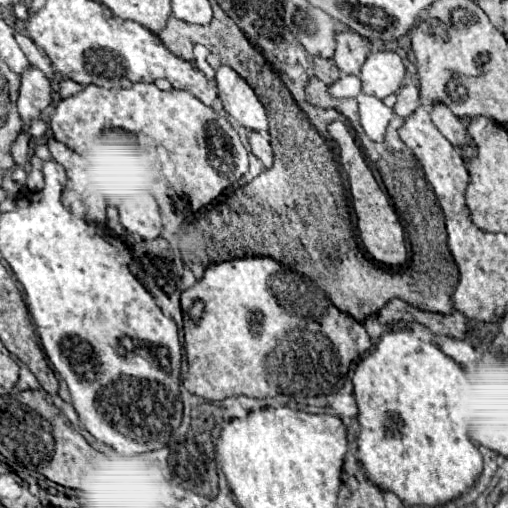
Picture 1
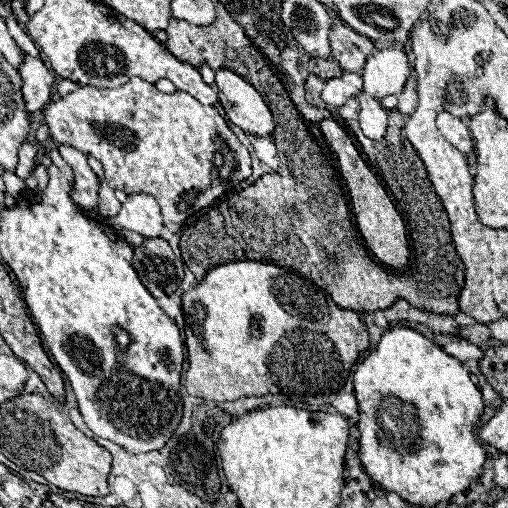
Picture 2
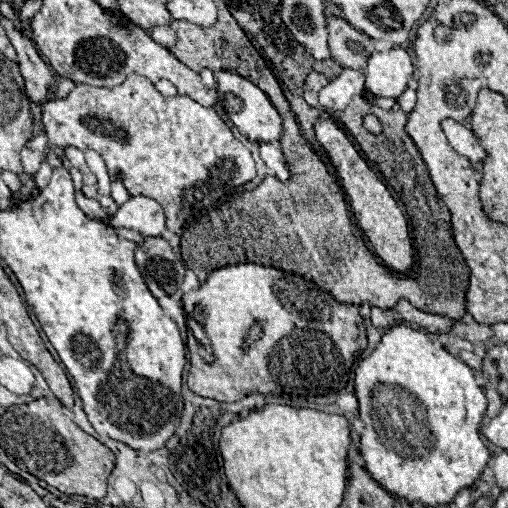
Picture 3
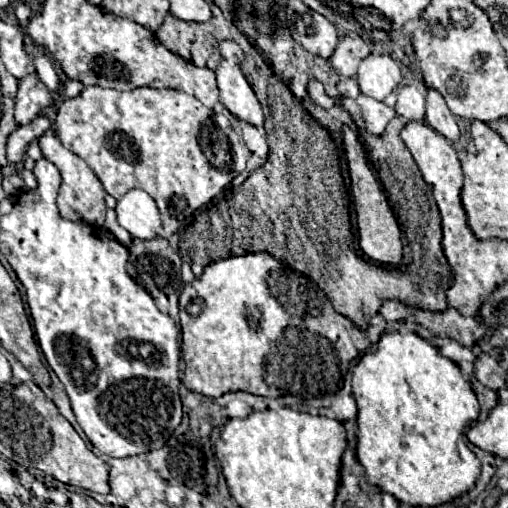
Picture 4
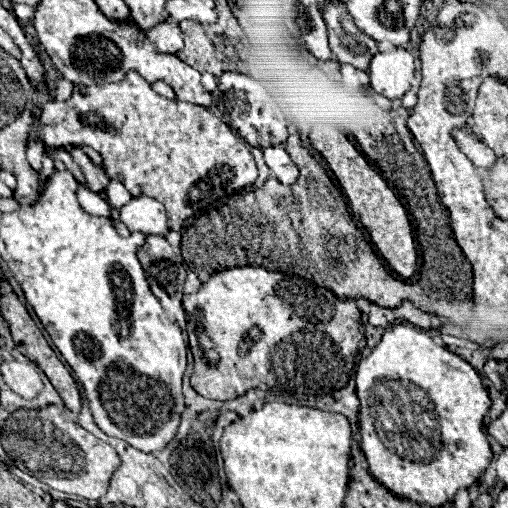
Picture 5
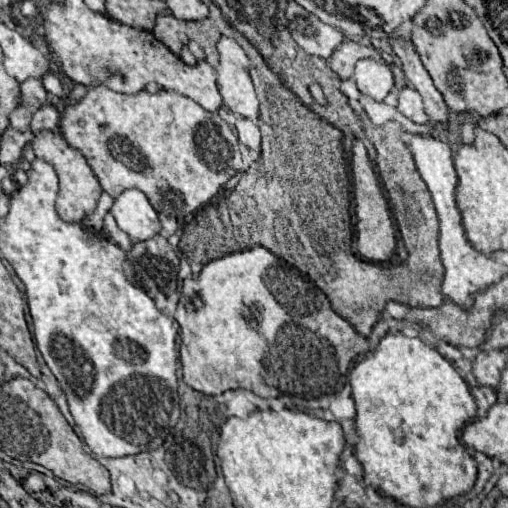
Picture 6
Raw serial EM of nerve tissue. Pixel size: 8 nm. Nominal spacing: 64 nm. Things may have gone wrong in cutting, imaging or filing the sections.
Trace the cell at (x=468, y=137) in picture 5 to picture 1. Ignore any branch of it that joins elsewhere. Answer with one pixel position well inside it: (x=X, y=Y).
(x=451, y=127)

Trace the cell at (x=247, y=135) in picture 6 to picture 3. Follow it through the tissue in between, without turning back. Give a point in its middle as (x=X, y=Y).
(x=274, y=160)

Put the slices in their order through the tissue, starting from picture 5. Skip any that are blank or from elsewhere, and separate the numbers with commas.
5, 3, 2, 1, 4, 6

